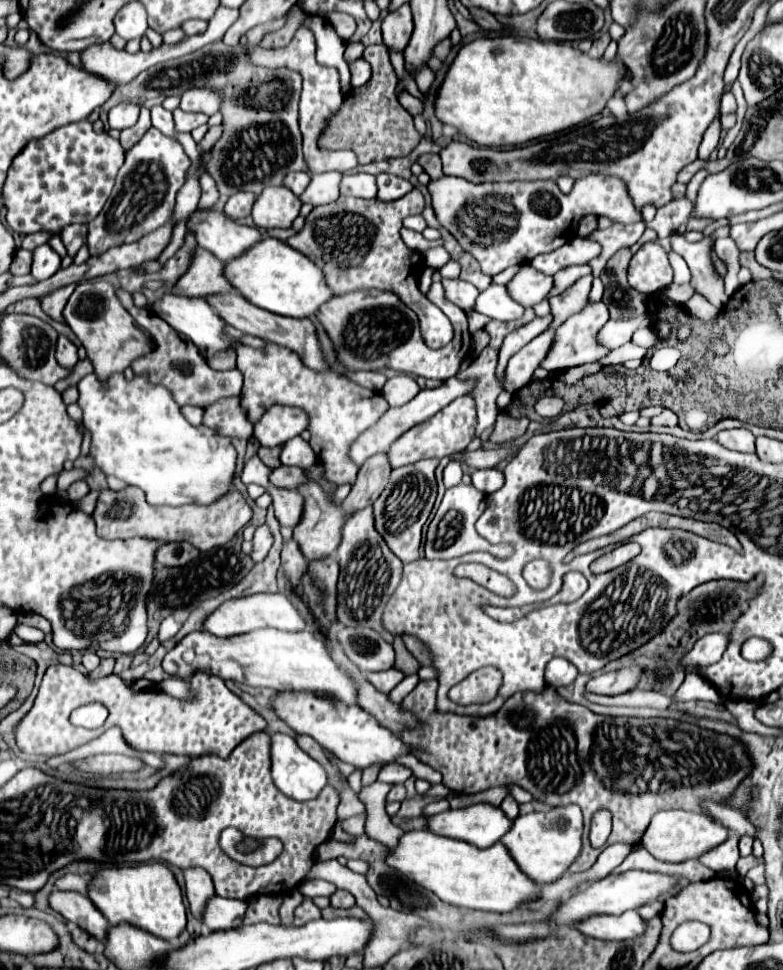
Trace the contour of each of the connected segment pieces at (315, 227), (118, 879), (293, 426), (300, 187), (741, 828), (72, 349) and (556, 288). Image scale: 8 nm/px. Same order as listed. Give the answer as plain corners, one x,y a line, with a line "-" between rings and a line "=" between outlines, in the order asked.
417,189
409,191
399,201
389,203
375,199
365,201
355,197
339,197
335,203
315,207
307,215
303,231
287,239
287,245
309,257
323,271
325,283
333,291
333,297
359,289
381,289
395,293
409,309
417,313
425,345
439,349
453,339
451,321
419,291
417,281
423,271
421,255
409,249
399,235
401,221
409,215
419,215
421,211
423,195
=
141,863
133,867
97,869
91,877
87,897
111,925
127,921
167,941
179,937
179,933
185,929
187,923
181,889
175,881
175,875
163,863
=
273,405
255,423
255,439
263,447
275,447
307,429
307,415
299,407
=
305,171
289,173
289,175
285,177
283,185
285,185
287,189
291,189
295,195
301,195
301,193
305,191
305,187
309,185
309,179
311,179
311,175
309,175
309,173
305,173
=
709,803
709,811
711,811
711,815
713,815
717,821
721,821
729,831
737,833
739,837
741,837
741,835
749,835
749,837
757,839
757,829
755,829
755,825
753,825
751,821
743,819
743,817
739,815
739,811
735,811
735,809
731,809
731,807
725,807
725,805
711,805
711,803
=
63,335
57,341
57,353
55,355
57,355
57,363
65,369
75,367
75,363
77,363
77,347
=
583,265
561,269
559,273
555,273
555,285
553,285
551,293
547,295
547,299
553,297
553,295
561,295
561,293
563,293
567,287
571,287
579,277
589,275
589,273
591,273
591,269
589,269
589,267
583,267

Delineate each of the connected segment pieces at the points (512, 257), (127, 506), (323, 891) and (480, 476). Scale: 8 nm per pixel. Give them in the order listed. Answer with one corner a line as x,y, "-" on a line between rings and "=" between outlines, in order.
587,175
579,177
571,193
561,193
555,181
507,181
507,183
471,183
461,177
441,177
427,185
431,193
431,207
437,221
459,241
465,253
481,261
483,273
497,275
511,265
529,263
541,253
551,253
561,245
569,243
577,235
577,223
587,213
605,215
620,224
642,221
642,215
635,209
627,185
623,179
613,175
=
125,487
121,491
101,491
97,509
93,513
97,533
103,539
131,539
145,537
155,541
189,541
199,551
209,551
235,537
251,519
251,507
245,503
239,491
231,491
227,497
211,505
181,505
181,507
155,507
145,501
145,493
139,487
=
315,879
315,881
307,881
305,885
301,885
301,887
299,887
299,891
301,891
305,897
313,899
313,897
317,897
317,895
331,897
331,895
337,891
337,887
335,887
333,883
327,883
327,881
=
493,467
493,469
479,469
479,471
475,471
471,475
471,479
473,479
473,485
479,491
483,491
483,493
493,493
499,487
503,487
503,483
505,483
505,475
497,467

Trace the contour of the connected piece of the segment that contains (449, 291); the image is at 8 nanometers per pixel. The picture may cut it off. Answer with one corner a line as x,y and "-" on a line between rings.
443,279
443,287
445,287
445,295
451,303
461,307
465,313
473,311
473,305
477,299
477,287
475,285
461,281
461,279

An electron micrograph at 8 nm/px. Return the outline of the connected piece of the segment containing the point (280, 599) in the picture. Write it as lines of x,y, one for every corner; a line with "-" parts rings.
255,593
255,595
247,595
239,599
229,599
221,603
213,611
213,615
209,615
203,621
203,631
215,637
233,637
233,635
243,635
255,629
265,629
265,627
273,627
281,631
303,631
307,625
301,613
297,611
297,607
291,603
291,599
281,593

